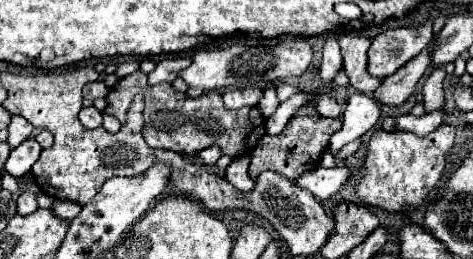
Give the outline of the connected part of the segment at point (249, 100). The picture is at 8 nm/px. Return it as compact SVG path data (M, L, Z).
M250 86L243 89L226 90L224 92L224 106L230 110L238 110L244 106L256 106L258 100L262 98L262 90Z

